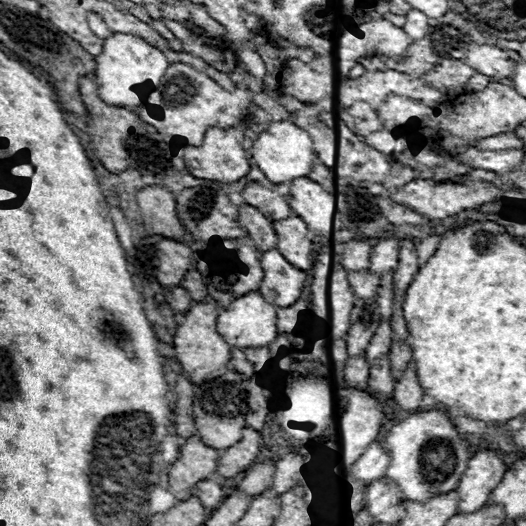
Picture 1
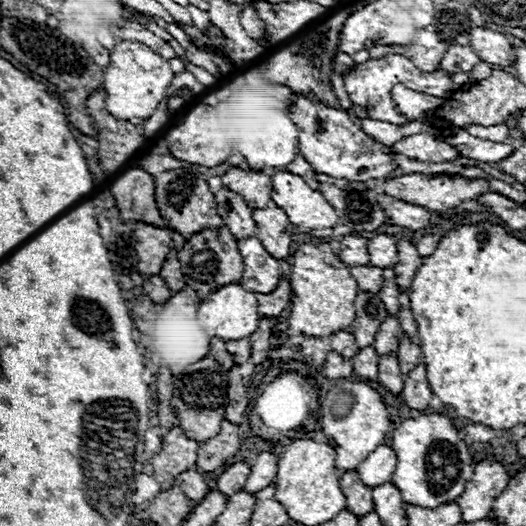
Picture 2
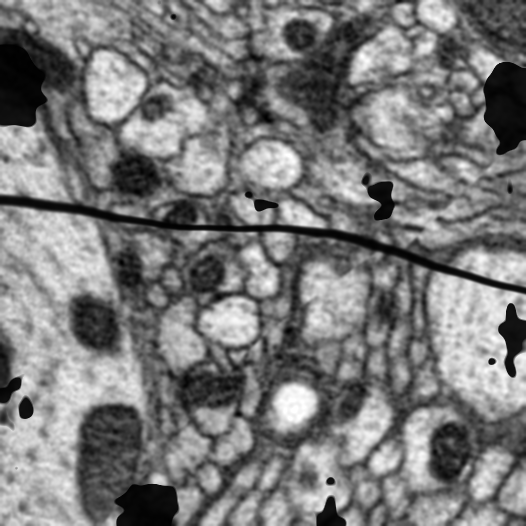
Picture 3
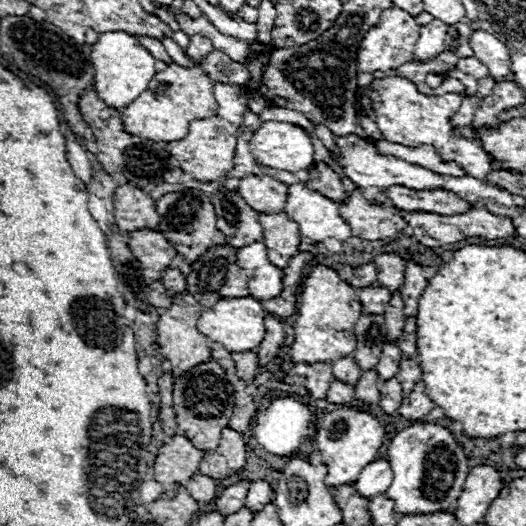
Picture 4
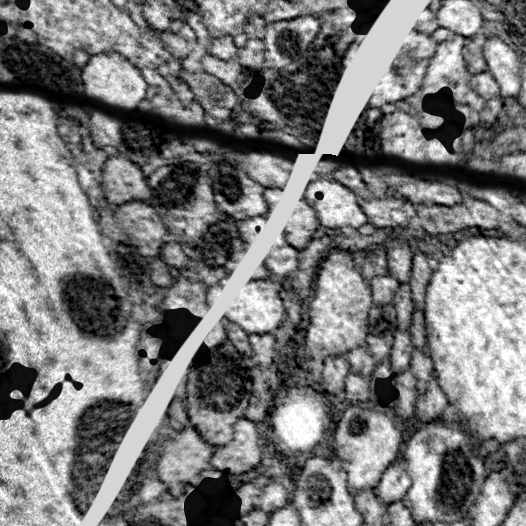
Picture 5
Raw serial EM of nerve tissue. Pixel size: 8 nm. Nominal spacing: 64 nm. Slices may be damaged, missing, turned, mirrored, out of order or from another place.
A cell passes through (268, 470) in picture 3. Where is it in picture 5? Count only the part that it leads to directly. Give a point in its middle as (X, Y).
(274, 497)

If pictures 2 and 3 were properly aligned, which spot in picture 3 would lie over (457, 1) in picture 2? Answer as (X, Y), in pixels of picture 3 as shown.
(461, 28)

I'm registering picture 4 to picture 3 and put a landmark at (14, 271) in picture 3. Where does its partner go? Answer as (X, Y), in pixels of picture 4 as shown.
(17, 275)

